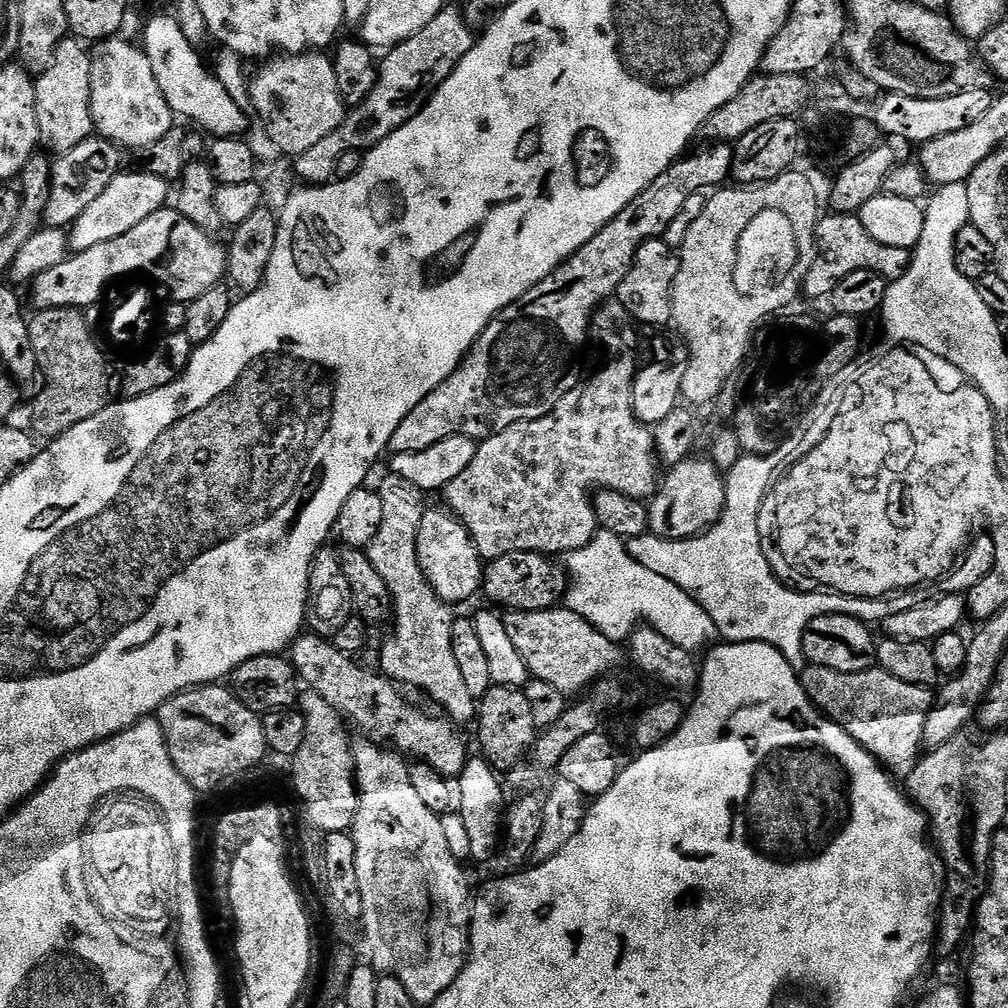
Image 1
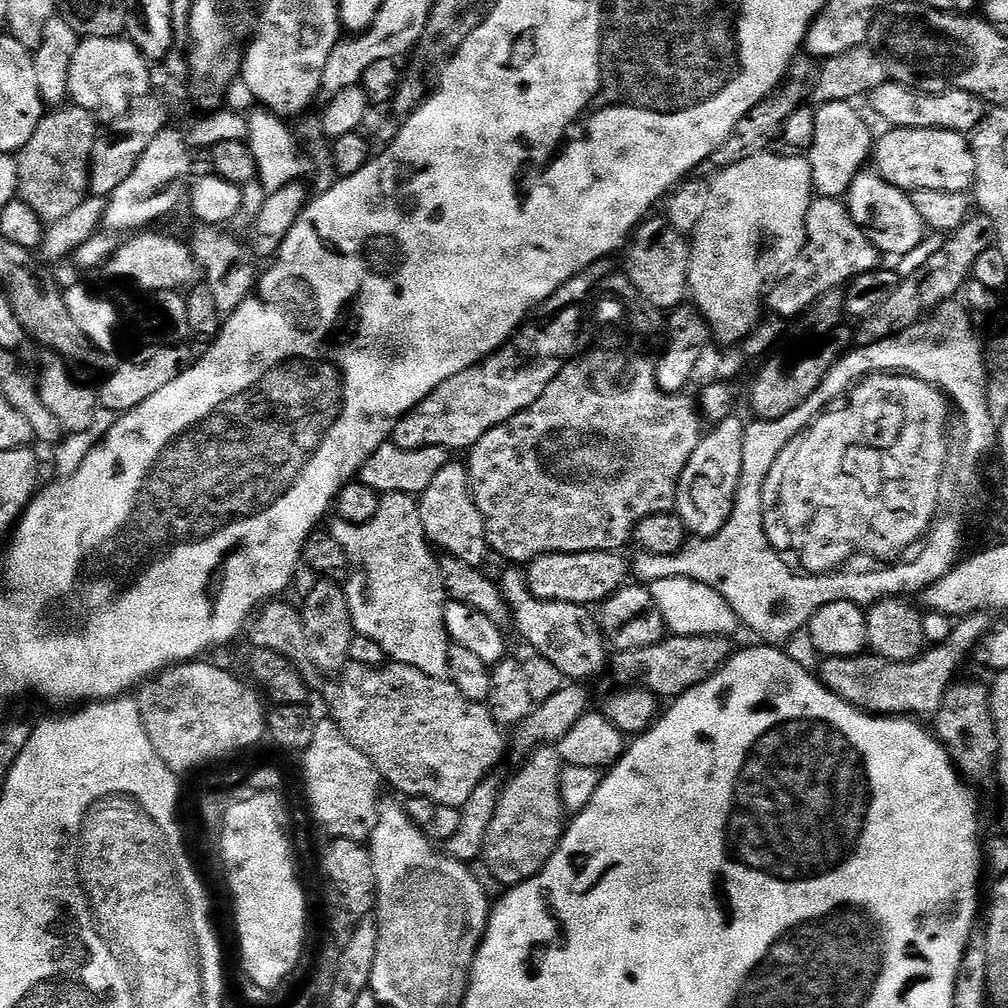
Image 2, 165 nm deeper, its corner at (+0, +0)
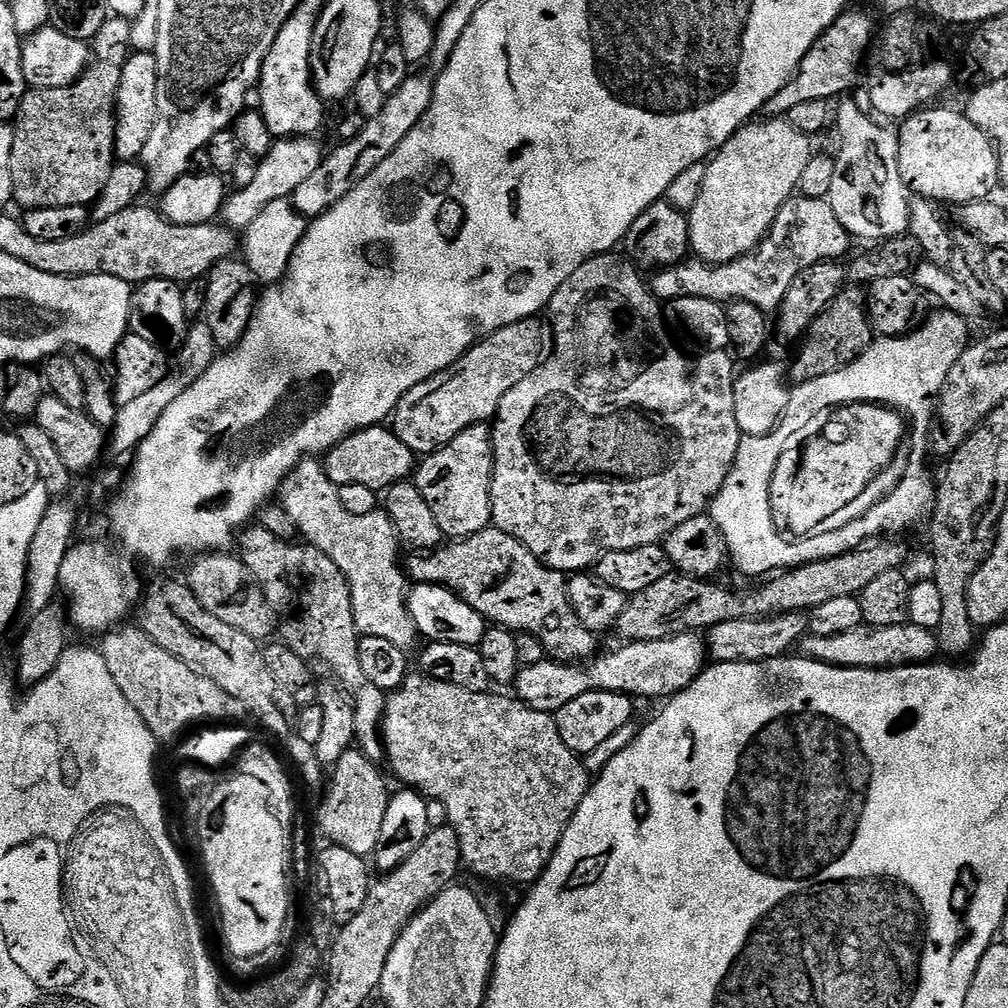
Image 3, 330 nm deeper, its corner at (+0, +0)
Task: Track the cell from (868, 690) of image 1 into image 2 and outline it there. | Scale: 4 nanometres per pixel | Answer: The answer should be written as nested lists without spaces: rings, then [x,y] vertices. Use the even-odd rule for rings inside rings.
[[[987,611],[963,617],[944,644],[929,647],[913,660],[890,662],[881,656],[826,656],[819,662],[818,679],[838,698],[873,716],[931,717],[938,710],[948,687],[957,679],[956,667],[993,627]]]

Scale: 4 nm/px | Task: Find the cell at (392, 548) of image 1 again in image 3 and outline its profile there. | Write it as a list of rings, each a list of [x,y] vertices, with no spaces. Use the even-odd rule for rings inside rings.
[[[312,458],[297,464],[294,471],[284,479],[283,484],[280,485],[278,500],[284,505],[286,514],[290,514],[297,533],[307,543],[313,544],[318,550],[325,552],[334,562],[334,566],[338,566],[338,570],[342,570],[342,574],[350,586],[350,598],[352,599],[357,633],[360,636],[386,638],[386,642],[394,642],[394,646],[405,650],[411,649],[411,644],[418,640],[418,633],[412,615],[408,612],[410,584],[406,579],[406,572],[401,561],[400,564],[396,561],[400,552],[402,553],[402,545],[388,518],[388,513],[377,510],[370,514],[350,514],[347,510],[342,510],[342,502],[338,502],[337,485],[330,482],[323,467]]]

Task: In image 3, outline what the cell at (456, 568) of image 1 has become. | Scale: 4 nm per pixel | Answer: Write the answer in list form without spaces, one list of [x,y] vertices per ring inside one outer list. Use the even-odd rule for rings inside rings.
[[[487,423],[475,424],[458,438],[436,452],[429,452],[419,461],[414,482],[430,505],[445,537],[461,538],[478,534],[492,524],[492,434]]]

